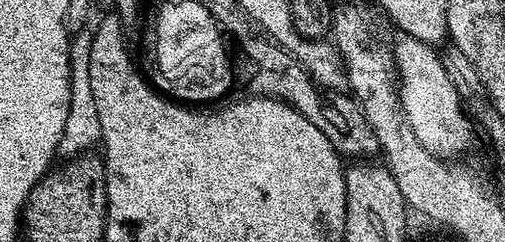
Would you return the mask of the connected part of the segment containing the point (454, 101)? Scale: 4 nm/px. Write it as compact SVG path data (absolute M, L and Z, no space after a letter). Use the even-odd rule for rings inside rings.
M408 35L393 45L398 100L408 118L412 134L433 156L458 158L474 144L476 125L463 108L463 102L444 68L439 53L433 47Z

